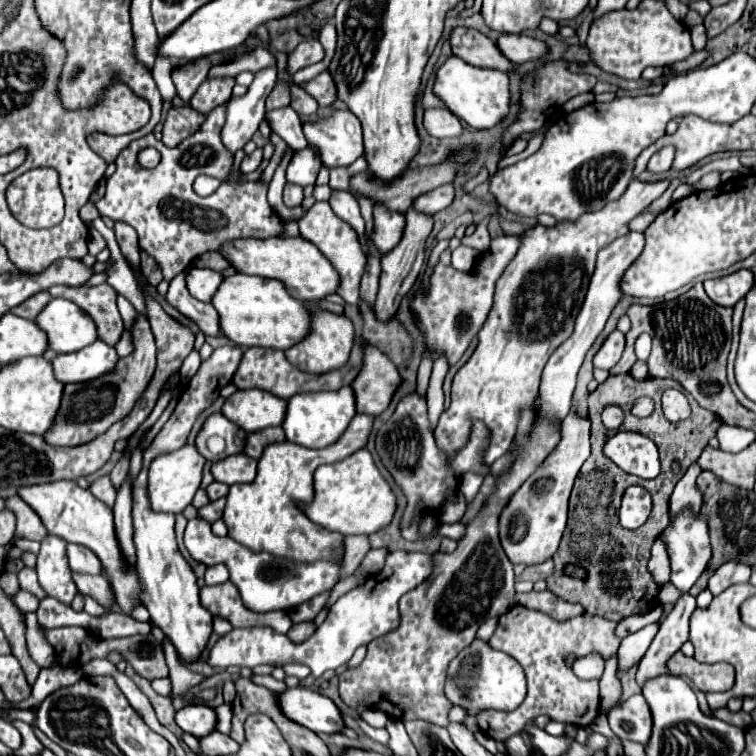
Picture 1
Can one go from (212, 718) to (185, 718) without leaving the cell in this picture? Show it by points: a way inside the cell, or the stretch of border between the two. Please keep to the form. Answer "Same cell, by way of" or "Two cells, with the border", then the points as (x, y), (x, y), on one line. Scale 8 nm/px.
Same cell, by way of (205, 710)

